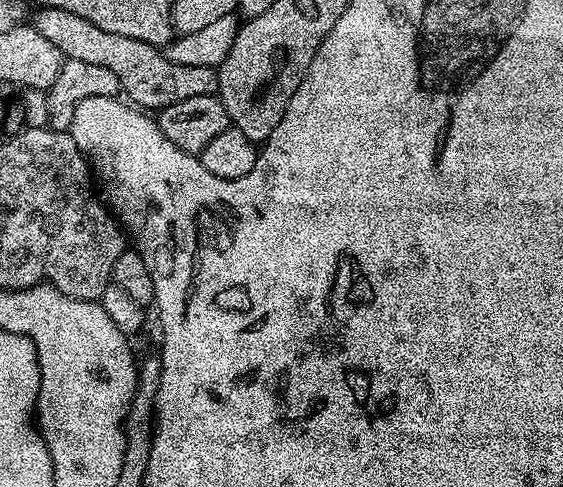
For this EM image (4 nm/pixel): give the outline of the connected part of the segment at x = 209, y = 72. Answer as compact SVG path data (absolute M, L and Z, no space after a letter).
M40 8L34 27L53 46L58 46L64 60L90 62L93 66L106 66L118 78L121 93L141 110L159 110L174 106L174 102L186 102L186 98L215 96L218 92L218 72L206 66L178 66L170 62L157 45L138 42L138 38L126 38L126 34L110 34L78 14L61 8Z

